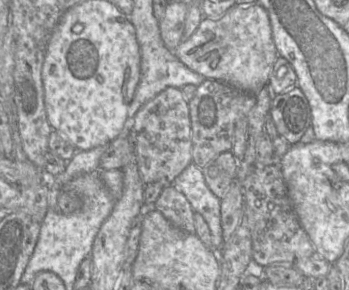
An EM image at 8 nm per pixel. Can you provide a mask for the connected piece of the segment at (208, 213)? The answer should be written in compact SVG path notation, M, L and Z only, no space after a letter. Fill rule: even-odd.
M189 164L172 185L185 195L192 209L201 214L209 226L215 251L224 244L221 226L221 199L214 195L205 182L203 171L196 164Z

